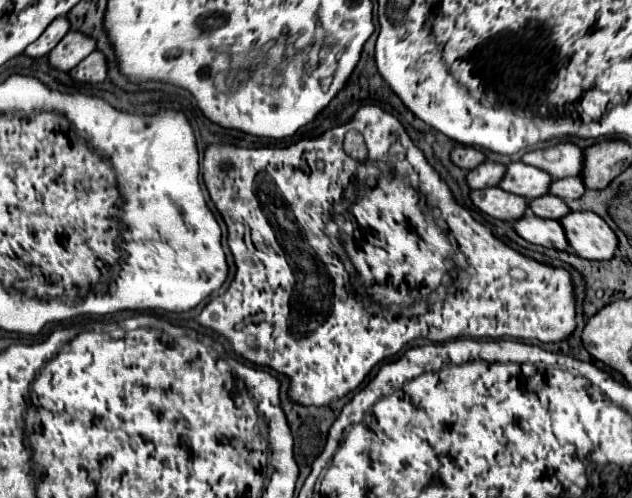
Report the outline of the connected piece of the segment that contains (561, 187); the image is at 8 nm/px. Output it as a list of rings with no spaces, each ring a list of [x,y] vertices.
[[[570,176],[570,178],[564,178],[564,180],[554,180],[552,188],[550,188],[550,194],[560,196],[564,200],[576,200],[584,192],[586,192],[586,186],[584,186],[584,180],[580,176]]]

